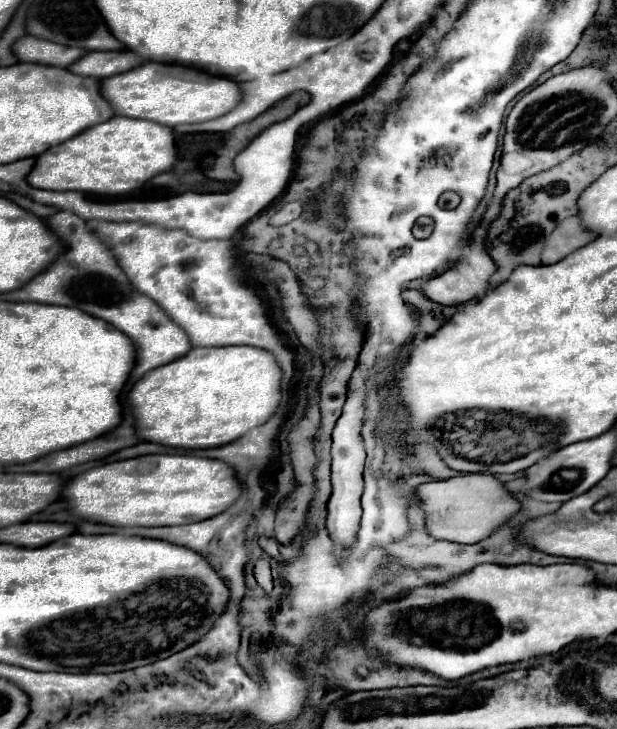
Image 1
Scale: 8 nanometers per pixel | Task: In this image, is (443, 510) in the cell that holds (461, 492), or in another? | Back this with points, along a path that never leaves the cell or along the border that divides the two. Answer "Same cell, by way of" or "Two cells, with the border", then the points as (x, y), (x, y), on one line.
Same cell, by way of (442, 508)

